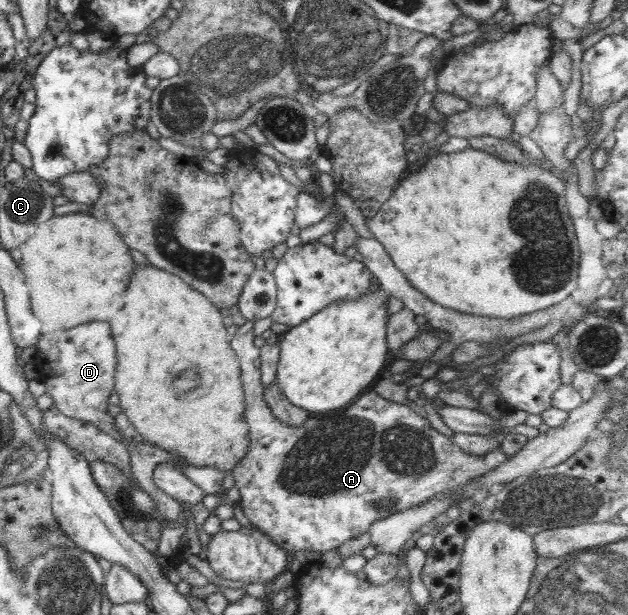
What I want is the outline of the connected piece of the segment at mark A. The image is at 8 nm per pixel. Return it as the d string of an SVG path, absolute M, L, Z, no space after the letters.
M247 321L230 338L241 371L246 429L251 432L246 455L235 465L231 474L234 487L241 494L237 511L243 512L252 526L290 554L302 550L324 554L337 549L347 540L368 533L373 522L465 487L465 484L509 461L511 456L501 448L479 456L463 452L451 437L437 432L425 417L419 416L412 408L387 400L373 390L359 395L353 403L338 412L309 414L307 422L301 426L281 422L275 418L264 399L260 381L260 348L253 343L253 325L253 321Z

